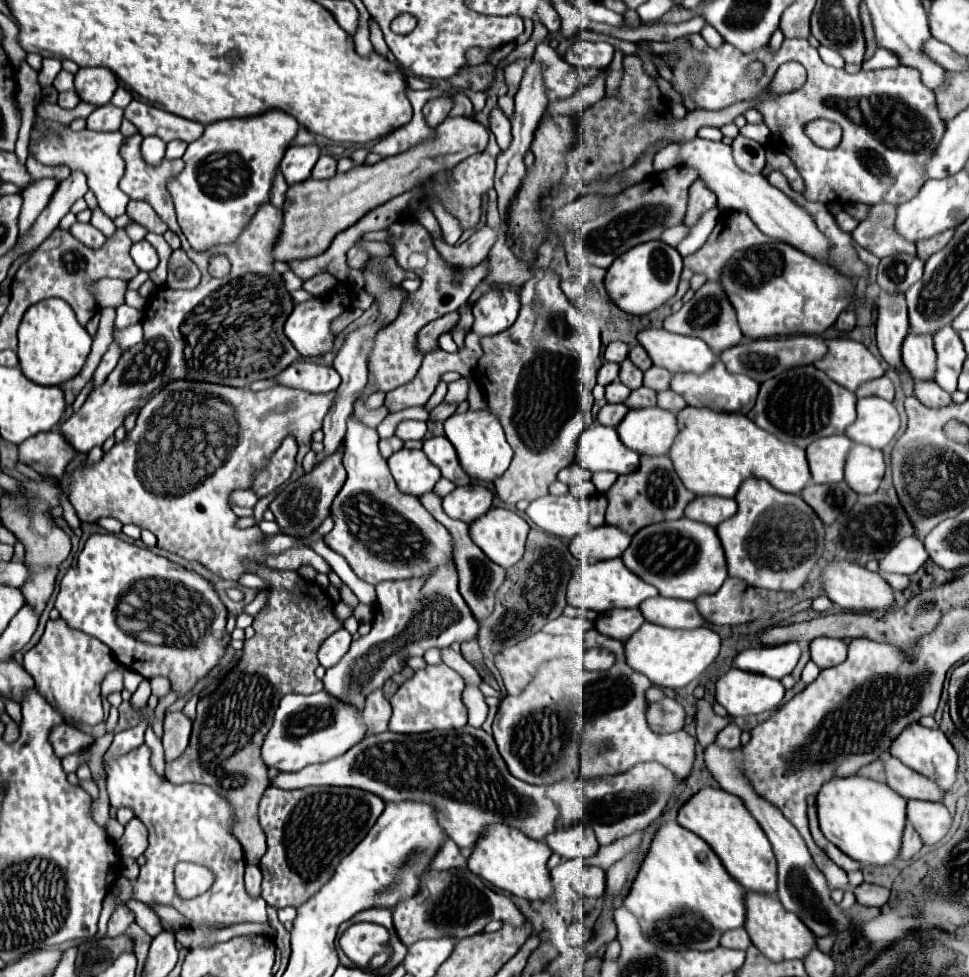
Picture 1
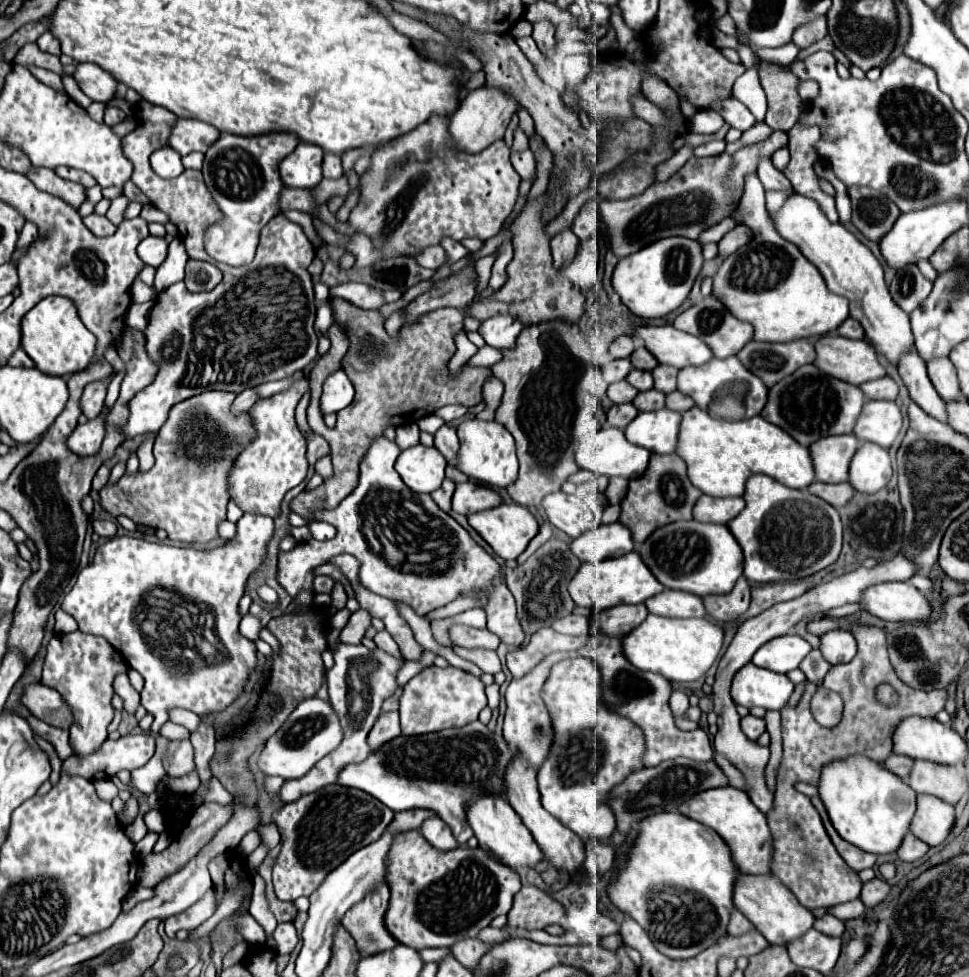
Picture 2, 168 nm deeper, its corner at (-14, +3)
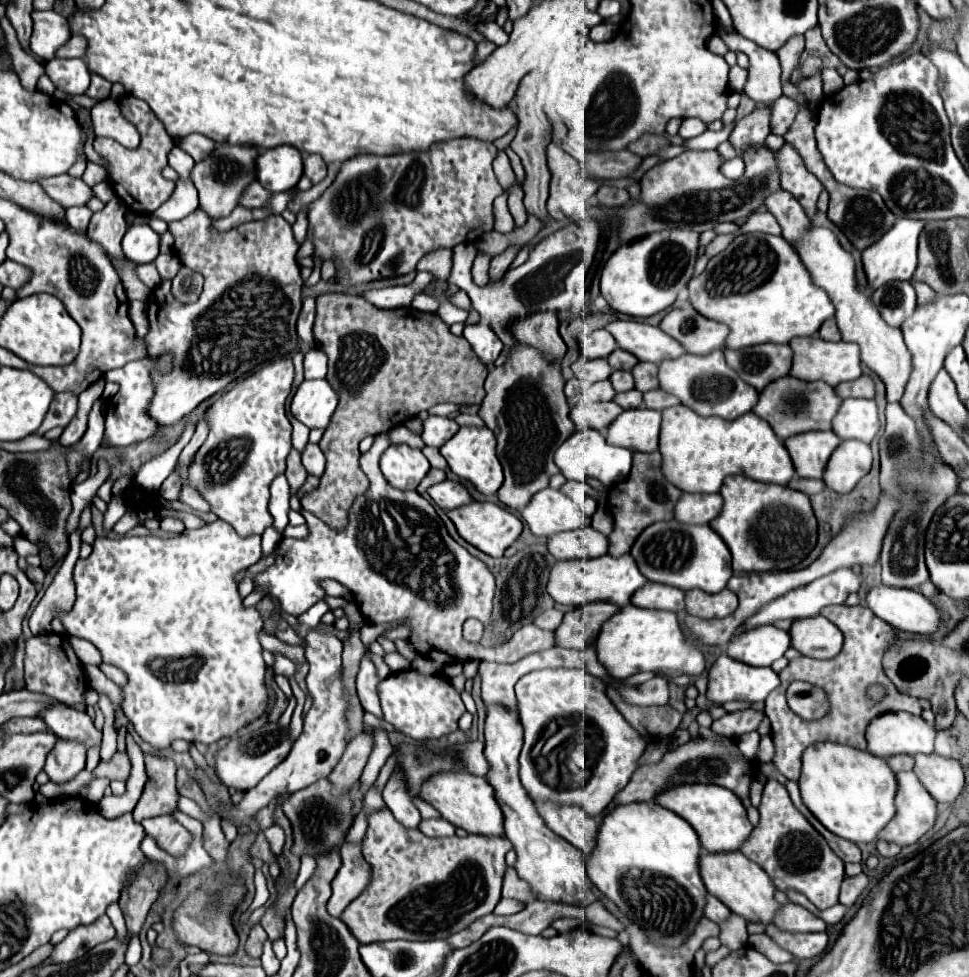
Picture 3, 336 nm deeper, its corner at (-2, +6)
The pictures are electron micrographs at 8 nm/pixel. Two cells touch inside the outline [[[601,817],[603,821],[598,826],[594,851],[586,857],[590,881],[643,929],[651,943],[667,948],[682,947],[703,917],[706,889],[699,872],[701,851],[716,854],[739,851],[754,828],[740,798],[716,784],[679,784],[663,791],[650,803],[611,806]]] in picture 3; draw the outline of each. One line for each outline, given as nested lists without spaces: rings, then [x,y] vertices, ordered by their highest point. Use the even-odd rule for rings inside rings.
[[[679,784],[657,795],[654,801],[687,820],[697,833],[702,849],[709,853],[739,851],[754,828],[740,798],[731,790],[716,784]]]
[[[655,801],[611,806],[601,817],[603,821],[598,826],[594,851],[586,857],[590,881],[643,929],[651,943],[667,948],[682,947],[702,919],[706,907],[706,889],[699,872],[699,858],[703,849],[697,833],[687,820]]]

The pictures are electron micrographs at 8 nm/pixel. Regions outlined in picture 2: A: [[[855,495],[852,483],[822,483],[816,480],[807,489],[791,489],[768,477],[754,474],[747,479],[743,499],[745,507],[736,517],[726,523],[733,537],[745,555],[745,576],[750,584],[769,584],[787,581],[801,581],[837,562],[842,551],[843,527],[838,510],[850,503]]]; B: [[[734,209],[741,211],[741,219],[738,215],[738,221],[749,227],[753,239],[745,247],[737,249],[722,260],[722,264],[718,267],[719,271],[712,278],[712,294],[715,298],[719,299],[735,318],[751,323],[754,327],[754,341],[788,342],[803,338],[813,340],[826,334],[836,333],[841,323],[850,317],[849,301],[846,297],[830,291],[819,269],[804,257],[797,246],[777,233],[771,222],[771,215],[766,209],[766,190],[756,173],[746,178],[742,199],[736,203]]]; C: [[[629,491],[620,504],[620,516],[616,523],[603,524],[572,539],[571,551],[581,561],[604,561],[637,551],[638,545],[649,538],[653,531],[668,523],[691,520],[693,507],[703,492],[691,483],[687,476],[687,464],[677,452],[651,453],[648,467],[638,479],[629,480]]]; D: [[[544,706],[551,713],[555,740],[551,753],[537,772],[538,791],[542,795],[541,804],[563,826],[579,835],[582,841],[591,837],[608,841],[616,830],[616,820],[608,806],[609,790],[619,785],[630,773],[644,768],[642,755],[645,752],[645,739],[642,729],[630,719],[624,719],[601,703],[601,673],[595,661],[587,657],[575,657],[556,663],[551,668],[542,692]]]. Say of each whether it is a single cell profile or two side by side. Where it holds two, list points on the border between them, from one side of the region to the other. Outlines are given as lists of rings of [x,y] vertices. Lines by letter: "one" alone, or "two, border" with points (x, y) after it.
A: two, border (807, 488), (816, 496), (826, 500), (837, 510)
B: one
C: two, border (617, 520), (630, 532), (632, 540), (637, 546)
D: one

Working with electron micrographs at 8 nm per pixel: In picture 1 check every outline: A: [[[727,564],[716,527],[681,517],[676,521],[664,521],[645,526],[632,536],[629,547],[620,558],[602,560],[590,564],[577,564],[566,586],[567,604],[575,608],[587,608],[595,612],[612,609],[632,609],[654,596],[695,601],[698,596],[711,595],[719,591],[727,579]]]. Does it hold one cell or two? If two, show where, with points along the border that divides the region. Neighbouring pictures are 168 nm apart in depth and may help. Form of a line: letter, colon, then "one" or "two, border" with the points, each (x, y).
A: two, border (620, 556), (621, 560), (632, 571), (652, 585), (659, 594)

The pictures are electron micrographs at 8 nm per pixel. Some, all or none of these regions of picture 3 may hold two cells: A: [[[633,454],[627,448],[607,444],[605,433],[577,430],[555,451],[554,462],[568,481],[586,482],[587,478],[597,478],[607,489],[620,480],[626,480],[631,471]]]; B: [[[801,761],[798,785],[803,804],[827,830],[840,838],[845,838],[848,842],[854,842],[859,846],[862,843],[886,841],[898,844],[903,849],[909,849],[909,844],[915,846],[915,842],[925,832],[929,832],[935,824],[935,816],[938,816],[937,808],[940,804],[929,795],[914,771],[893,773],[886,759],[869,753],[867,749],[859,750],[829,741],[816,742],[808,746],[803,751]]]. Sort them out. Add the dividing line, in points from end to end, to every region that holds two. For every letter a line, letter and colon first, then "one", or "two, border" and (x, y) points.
A: one
B: two, border (895, 773), (896, 791), (893, 798), (895, 810), (887, 823), (878, 832), (877, 840)

